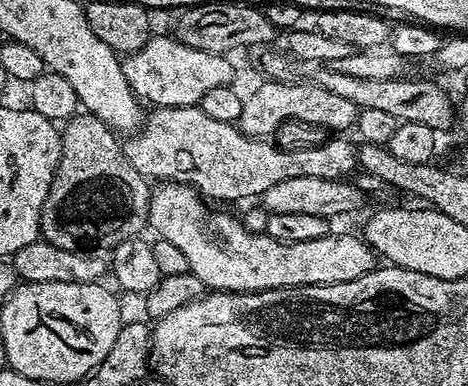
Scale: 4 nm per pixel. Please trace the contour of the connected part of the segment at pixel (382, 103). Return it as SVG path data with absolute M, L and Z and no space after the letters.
M323 67L322 70L312 75L312 81L328 93L336 93L344 97L344 101L352 101L360 109L380 109L383 113L388 113L396 117L399 123L419 123L428 125L435 133L443 133L452 127L452 103L446 96L446 91L438 83L429 83L426 79L389 79L379 81L361 77L351 77L345 73L336 73L329 68Z

